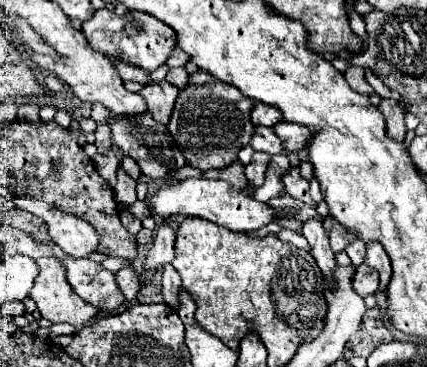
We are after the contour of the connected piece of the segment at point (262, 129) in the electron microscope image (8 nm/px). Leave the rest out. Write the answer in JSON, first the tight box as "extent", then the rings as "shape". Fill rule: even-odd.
{"extent":[251,126,285,154],"shape":[[[255,126],[255,134],[251,138],[251,146],[253,146],[253,150],[267,152],[267,154],[285,152],[281,140],[273,132],[273,128],[269,128],[269,126]]]}

